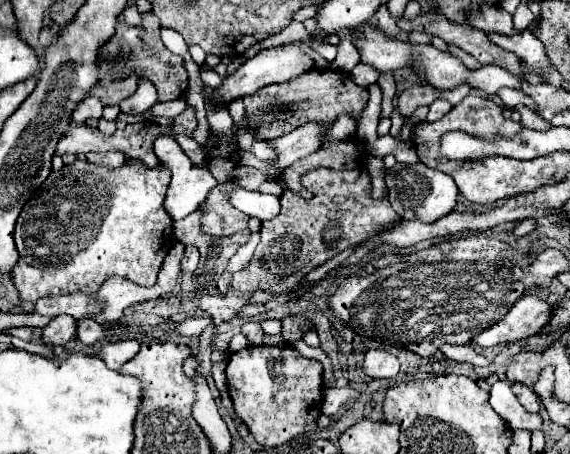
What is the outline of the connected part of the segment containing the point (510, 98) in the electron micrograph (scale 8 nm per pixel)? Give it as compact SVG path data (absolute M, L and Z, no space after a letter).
M504 89L504 91L499 91L498 96L502 99L504 107L508 107L508 109L514 109L516 105L526 105L526 107L530 107L534 113L538 113L536 103L534 103L528 95L524 95L522 91L516 91L516 89Z

